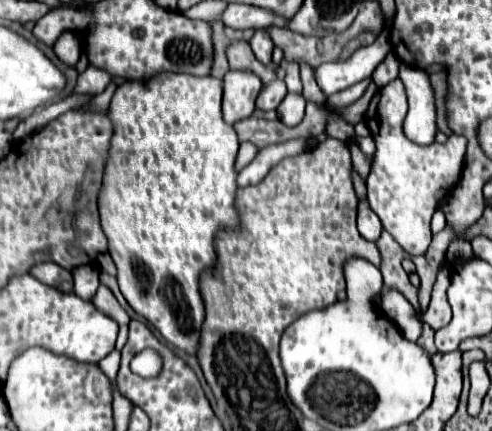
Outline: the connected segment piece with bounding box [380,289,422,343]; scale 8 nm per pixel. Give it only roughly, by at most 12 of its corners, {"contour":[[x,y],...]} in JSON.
{"contour":[[396,289],[382,295],[380,311],[416,343],[422,321]]}

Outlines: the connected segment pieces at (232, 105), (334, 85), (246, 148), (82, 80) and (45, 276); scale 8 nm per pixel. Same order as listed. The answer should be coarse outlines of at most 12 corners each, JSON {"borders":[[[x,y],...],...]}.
{"borders":[[[228,71],[222,113],[228,123],[254,111],[262,79],[252,71]],[[368,45],[346,61],[316,67],[322,93],[368,79]],[[244,141],[238,151],[236,169],[244,169],[258,155],[258,147]],[[92,63],[78,77],[76,93],[102,93],[112,75]],[[38,263],[30,275],[58,291],[72,291],[70,271]]]}

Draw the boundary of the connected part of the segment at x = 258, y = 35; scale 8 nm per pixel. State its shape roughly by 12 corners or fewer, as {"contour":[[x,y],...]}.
{"contour":[[256,29],[250,47],[258,61],[270,63],[274,43],[266,29]]}

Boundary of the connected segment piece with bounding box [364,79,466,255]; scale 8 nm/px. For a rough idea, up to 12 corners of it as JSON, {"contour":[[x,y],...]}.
{"contour":[[400,79],[366,111],[368,203],[410,255],[458,183],[466,139],[414,145]]}

